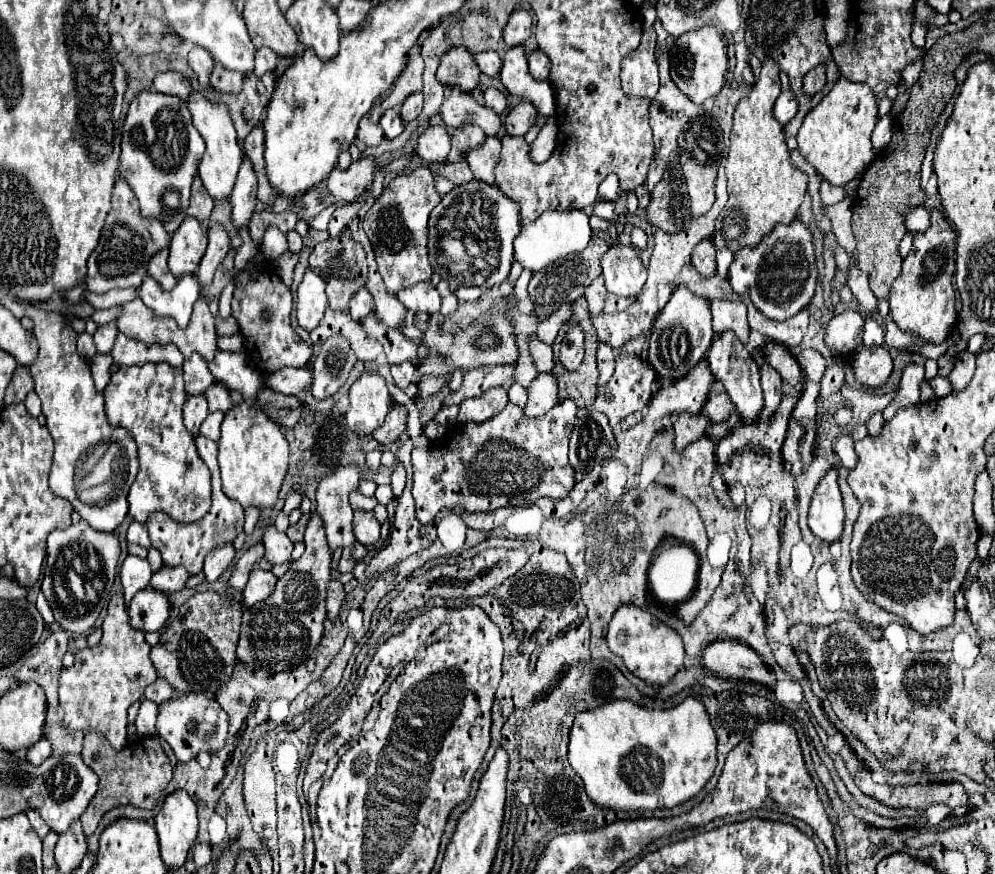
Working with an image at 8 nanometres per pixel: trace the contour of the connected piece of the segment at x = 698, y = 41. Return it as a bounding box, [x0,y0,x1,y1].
[669,26,727,104]

